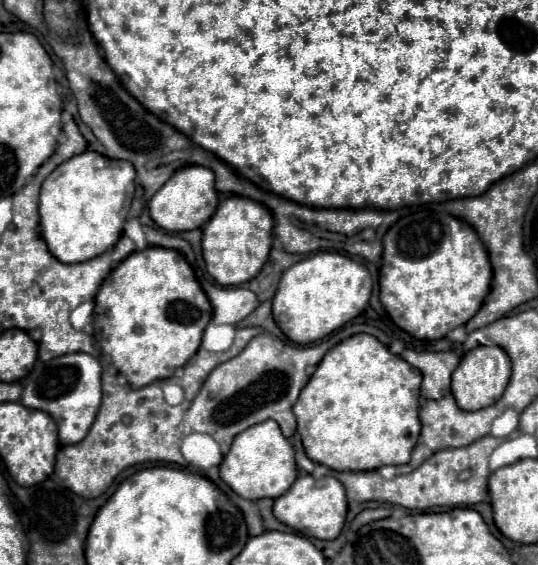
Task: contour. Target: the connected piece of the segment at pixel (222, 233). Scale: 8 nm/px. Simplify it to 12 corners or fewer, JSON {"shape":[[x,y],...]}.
{"shape":[[238,195],[202,227],[208,273],[224,287],[254,279],[274,217]]}

